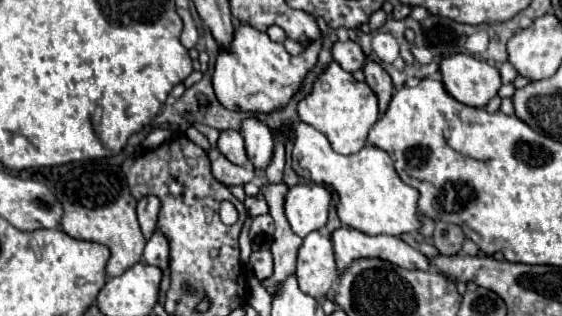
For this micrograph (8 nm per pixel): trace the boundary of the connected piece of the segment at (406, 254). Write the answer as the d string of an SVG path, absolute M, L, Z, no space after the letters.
M341 226L331 236L333 250L335 250L335 262L339 274L347 270L347 266L361 258L381 258L391 264L397 264L407 270L429 270L429 258L409 244L405 244L397 236L369 236L359 230Z

